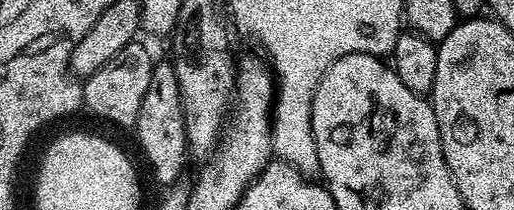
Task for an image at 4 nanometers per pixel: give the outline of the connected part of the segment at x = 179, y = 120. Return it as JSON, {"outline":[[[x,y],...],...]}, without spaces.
{"outline":[[[154,64],[151,71],[151,83],[147,83],[147,95],[143,95],[143,107],[139,107],[139,115],[135,126],[137,141],[149,160],[149,169],[161,187],[176,186],[182,176],[181,168],[187,162],[187,146],[185,144],[185,116],[181,106],[179,79],[175,79],[172,64]]]}

